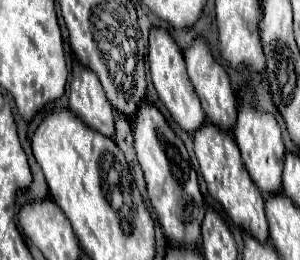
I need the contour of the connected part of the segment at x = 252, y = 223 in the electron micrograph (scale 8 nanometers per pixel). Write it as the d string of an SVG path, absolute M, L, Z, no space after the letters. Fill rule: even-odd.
M206 122L202 128L198 128L192 134L192 138L194 138L194 152L200 164L200 172L206 180L210 196L222 206L222 210L228 214L234 226L244 228L246 232L256 236L260 244L266 244L268 222L264 214L264 198L260 190L256 188L256 184L252 184L248 172L244 170L244 164L240 160L240 150L236 148L236 142L232 140L232 136L226 132L220 132L214 124Z

